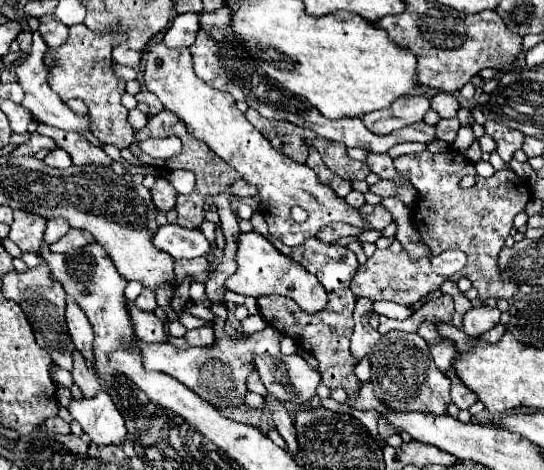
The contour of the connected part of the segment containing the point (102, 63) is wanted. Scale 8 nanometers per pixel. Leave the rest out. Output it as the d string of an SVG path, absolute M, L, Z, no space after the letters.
M74 25L70 27L70 35L66 43L62 43L56 49L48 49L48 55L56 61L52 69L48 69L48 85L54 89L64 103L70 99L82 99L90 109L90 131L98 137L100 143L112 143L120 149L128 147L134 141L134 129L126 121L128 109L120 103L120 97L124 93L124 81L118 79L112 73L112 49L114 45L120 45L128 41L128 35L120 29L116 31L102 31L96 33L88 29L86 25Z

